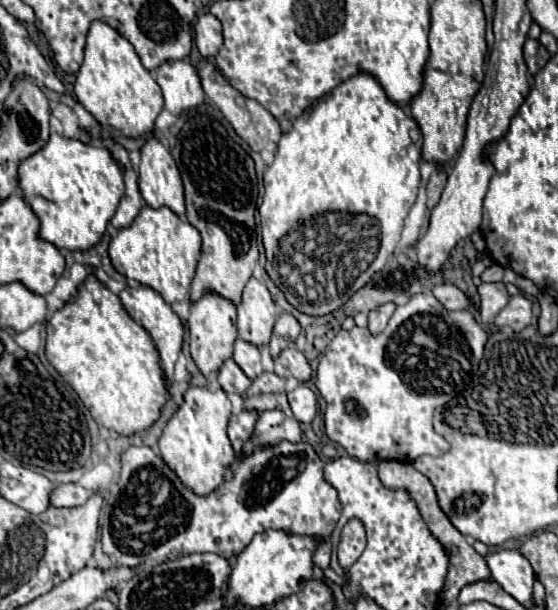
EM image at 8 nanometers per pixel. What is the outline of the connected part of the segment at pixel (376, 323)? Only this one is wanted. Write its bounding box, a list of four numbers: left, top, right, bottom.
[368,303,394,333]

